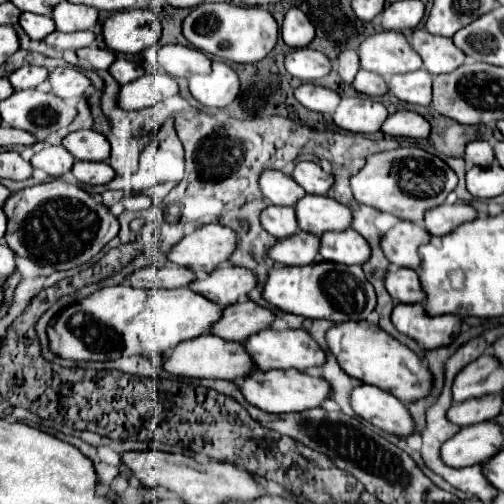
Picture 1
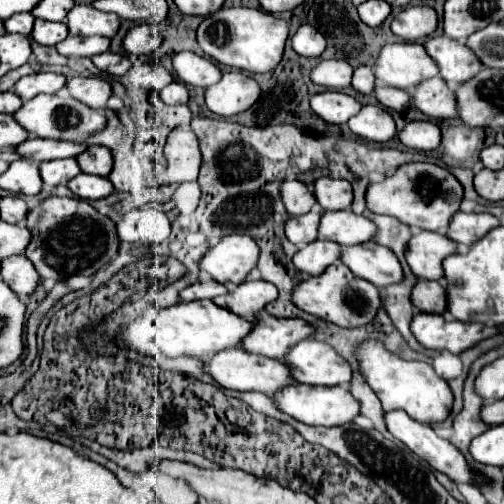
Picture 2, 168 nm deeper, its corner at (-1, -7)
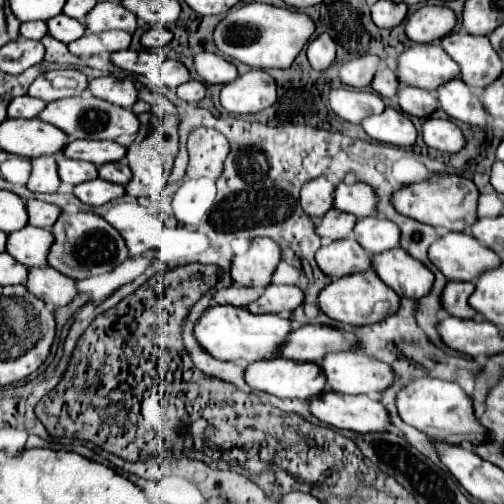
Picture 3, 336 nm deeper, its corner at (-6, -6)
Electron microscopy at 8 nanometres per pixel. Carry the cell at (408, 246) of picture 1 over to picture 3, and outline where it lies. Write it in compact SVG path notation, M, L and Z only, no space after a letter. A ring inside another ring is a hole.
M446 233L438 241L434 241L428 249L428 259L444 273L448 281L474 281L484 269L498 265L498 255L488 247L482 247L472 235L468 233Z

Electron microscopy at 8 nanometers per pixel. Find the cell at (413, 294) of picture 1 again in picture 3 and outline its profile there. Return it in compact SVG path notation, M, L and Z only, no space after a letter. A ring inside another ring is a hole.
M450 281L450 283L446 283L446 287L444 287L442 295L440 295L440 303L454 317L460 317L460 319L480 319L478 313L468 305L468 297L472 295L472 291L474 291L472 283Z

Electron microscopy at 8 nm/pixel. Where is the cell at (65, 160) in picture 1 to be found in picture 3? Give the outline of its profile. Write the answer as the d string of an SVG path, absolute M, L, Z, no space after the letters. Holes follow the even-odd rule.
M56 159L58 165L58 177L62 179L64 189L70 189L82 181L90 181L98 177L98 167L88 161L74 161L74 159Z

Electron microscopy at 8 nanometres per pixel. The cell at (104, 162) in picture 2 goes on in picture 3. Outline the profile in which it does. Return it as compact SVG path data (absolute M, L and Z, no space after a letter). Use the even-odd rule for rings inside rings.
M112 161L112 163L104 163L98 167L98 177L110 181L110 183L120 183L126 185L132 177L130 167L124 161Z

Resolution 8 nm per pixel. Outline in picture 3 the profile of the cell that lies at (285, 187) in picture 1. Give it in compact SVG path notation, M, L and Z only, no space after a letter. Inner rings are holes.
M316 177L304 183L300 191L300 205L304 213L312 219L320 219L328 209L332 209L334 185L326 177Z

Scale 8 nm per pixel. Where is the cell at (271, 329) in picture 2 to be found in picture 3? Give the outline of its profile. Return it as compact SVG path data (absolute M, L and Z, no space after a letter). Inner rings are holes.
M304 325L290 331L278 347L278 355L292 361L314 361L330 351L348 351L356 345L356 337L348 331L326 325Z

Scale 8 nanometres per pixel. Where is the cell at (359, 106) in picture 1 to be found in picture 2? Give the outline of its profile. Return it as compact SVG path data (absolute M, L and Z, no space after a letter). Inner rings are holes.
M363 106L363 110L359 114L355 114L347 122L347 126L357 136L371 140L371 142L389 142L397 132L395 120L381 106Z

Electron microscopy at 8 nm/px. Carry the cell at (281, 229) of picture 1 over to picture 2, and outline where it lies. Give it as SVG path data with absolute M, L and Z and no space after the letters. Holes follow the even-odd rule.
M307 212L303 216L293 216L285 224L285 234L295 246L307 246L313 240L317 240L317 228L319 220L325 212Z

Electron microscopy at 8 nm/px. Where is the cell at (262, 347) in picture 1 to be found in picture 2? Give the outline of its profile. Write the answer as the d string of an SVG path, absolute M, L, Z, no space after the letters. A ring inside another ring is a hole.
M313 338L299 342L285 356L285 364L291 368L291 376L297 382L313 386L343 386L350 392L353 368L325 342Z

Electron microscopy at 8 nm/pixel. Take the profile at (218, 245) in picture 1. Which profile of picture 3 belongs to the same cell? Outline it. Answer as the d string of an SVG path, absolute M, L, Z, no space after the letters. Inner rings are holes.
M256 237L246 253L232 257L230 277L238 287L262 289L263 293L278 263L280 247L268 237Z

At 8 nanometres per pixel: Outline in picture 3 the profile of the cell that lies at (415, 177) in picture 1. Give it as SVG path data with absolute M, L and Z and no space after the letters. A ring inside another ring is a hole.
M432 173L430 179L406 185L392 193L392 205L400 215L432 227L444 227L446 231L468 231L470 223L476 219L476 201L476 185L470 179L454 173Z

